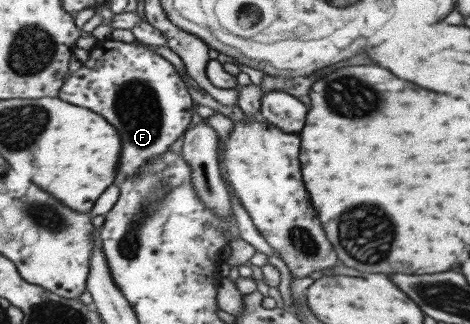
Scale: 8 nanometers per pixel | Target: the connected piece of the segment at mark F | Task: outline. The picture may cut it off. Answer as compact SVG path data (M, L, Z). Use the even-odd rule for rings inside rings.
M111 38L97 40L93 44L88 50L86 61L76 71L68 73L56 97L100 114L102 118L106 118L108 124L116 128L122 142L118 162L118 174L122 176L136 173L142 163L166 152L174 140L186 130L192 116L192 98L168 60L154 50L137 45L136 42L124 43Z

